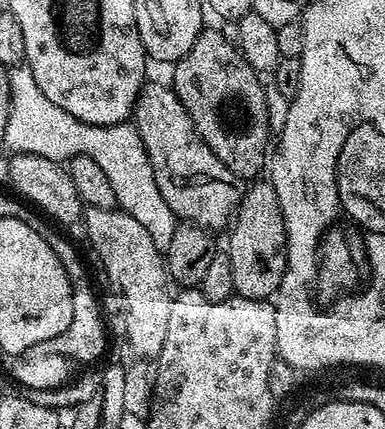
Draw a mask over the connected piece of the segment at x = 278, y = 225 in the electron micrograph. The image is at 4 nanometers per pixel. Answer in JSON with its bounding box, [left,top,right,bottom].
[227,181,287,300]

